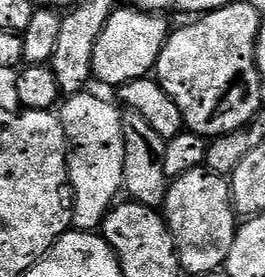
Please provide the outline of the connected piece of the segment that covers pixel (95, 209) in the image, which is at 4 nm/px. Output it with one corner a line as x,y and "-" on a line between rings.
85,93
69,95
58,111
60,124
68,138
68,181
72,185
74,223
80,229
96,229
104,222
104,216
112,210
124,186
124,162
126,145
122,137
122,111
116,103
106,104

